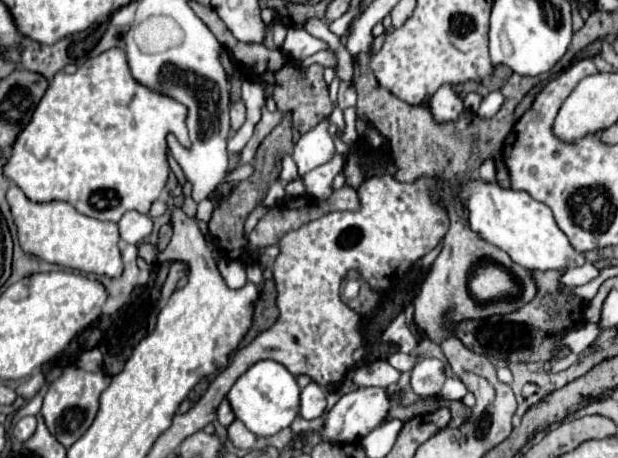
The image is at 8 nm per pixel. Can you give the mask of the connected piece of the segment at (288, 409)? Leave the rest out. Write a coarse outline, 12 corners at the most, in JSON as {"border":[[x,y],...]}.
{"border":[[277,361],[227,393],[237,419],[271,437],[299,415],[299,385]]}

